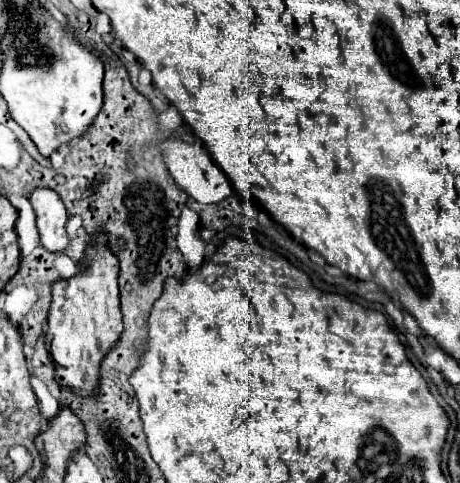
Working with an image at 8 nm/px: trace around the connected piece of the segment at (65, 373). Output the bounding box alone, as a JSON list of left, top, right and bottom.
[45,234,123,396]

